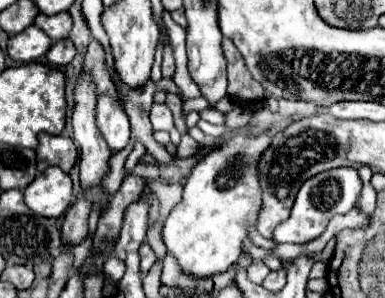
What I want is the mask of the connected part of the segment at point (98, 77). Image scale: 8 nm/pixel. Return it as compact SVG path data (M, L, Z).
M92 40L90 46L88 46L86 68L94 74L94 82L98 84L98 94L110 94L110 96L118 98L116 88L112 86L112 80L110 80L110 76L106 72L106 66L104 66L104 50L96 40Z

